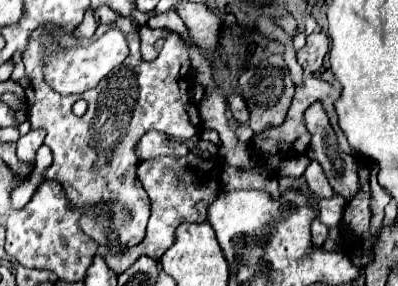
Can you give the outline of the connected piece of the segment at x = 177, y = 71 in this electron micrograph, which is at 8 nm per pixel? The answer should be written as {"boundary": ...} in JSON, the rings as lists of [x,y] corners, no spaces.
{"boundary":[[[124,17],[111,25],[98,25],[95,34],[91,37],[91,42],[97,40],[102,34],[108,31],[112,26],[130,27],[126,40],[128,40],[128,48],[130,54],[128,58],[122,62],[122,66],[114,68],[114,72],[110,72],[110,76],[106,76],[106,80],[102,80],[102,84],[98,84],[98,88],[92,88],[90,92],[84,92],[82,98],[88,98],[88,112],[84,116],[74,116],[72,114],[72,104],[80,98],[78,94],[72,96],[62,96],[58,92],[54,92],[52,88],[46,84],[42,68],[38,68],[38,56],[42,56],[42,48],[38,48],[38,39],[42,35],[43,27],[37,28],[32,32],[32,36],[28,38],[28,44],[22,52],[22,60],[26,66],[25,81],[19,82],[22,86],[26,98],[28,98],[28,114],[30,114],[30,124],[32,128],[44,128],[46,140],[44,144],[50,146],[52,154],[54,154],[54,162],[46,172],[48,180],[56,180],[58,184],[62,184],[64,188],[64,196],[70,202],[70,206],[82,214],[88,212],[88,208],[92,208],[94,204],[102,204],[112,202],[112,228],[102,228],[98,218],[80,218],[80,228],[82,232],[86,232],[94,242],[108,246],[110,250],[120,248],[120,250],[128,250],[136,244],[140,244],[146,236],[146,224],[150,218],[150,200],[142,188],[142,184],[138,182],[136,176],[136,168],[140,166],[140,156],[136,154],[136,146],[140,142],[140,138],[150,132],[164,132],[166,136],[180,136],[182,140],[192,138],[194,134],[198,134],[200,130],[200,114],[198,114],[198,106],[194,104],[192,96],[190,96],[190,82],[192,82],[192,64],[190,64],[190,56],[188,50],[184,48],[182,40],[178,34],[168,32],[164,38],[164,46],[158,54],[158,58],[154,62],[144,62],[140,56],[140,24],[130,20],[129,24],[124,23]]]}

